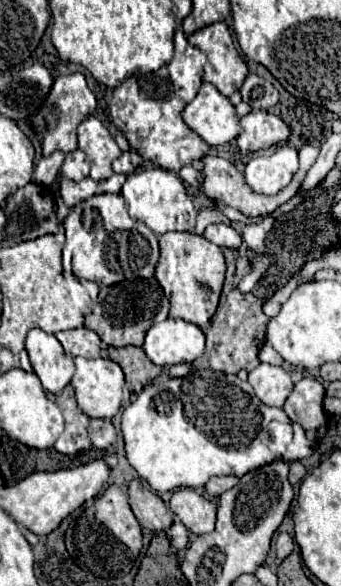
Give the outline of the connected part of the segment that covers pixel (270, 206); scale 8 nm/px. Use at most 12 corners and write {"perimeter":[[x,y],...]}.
{"perimeter":[[319,149],[299,151],[301,167],[277,195],[249,189],[233,161],[203,159],[201,191],[243,215],[273,213],[297,193]]}

